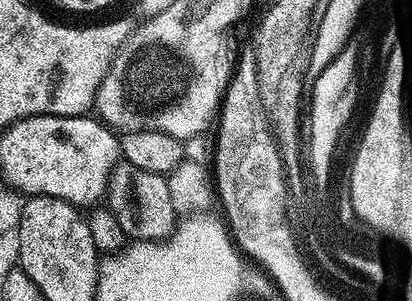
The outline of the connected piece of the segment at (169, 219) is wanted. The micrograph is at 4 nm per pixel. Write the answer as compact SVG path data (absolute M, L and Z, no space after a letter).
M119 160L110 169L106 179L105 205L113 212L124 235L131 240L155 242L171 233L177 222L177 213L169 198L167 179L162 174L145 172L137 164Z

